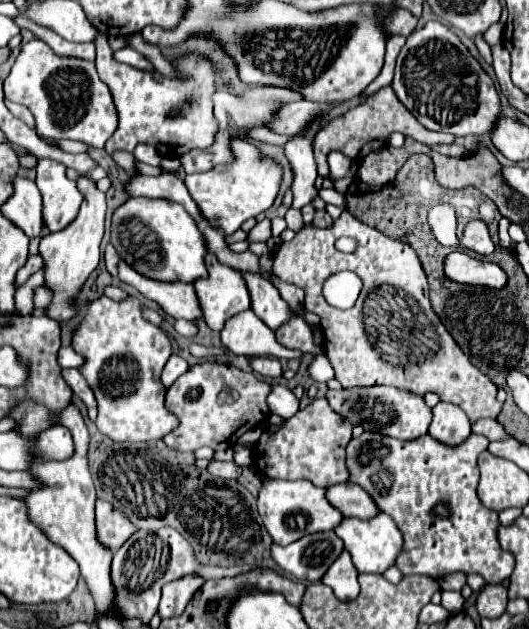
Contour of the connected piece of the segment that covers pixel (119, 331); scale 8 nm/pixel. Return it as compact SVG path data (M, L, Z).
M101 295L89 301L79 327L73 331L71 347L85 359L79 371L97 397L95 425L101 433L113 441L151 441L177 429L179 419L165 407L167 389L161 383L161 371L173 345L161 327L143 317L137 297L127 295L123 301L113 301Z

